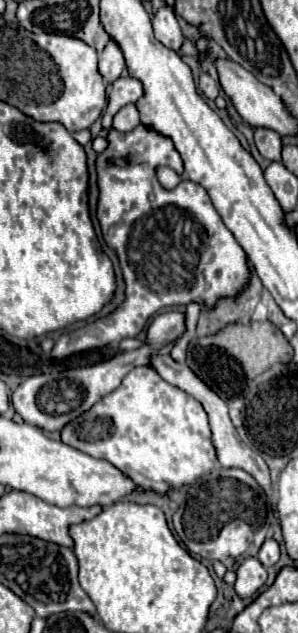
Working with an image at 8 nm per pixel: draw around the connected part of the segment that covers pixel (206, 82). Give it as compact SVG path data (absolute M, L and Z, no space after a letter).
M202 73L202 75L200 75L198 87L200 87L200 91L202 91L210 101L214 101L214 99L218 97L218 83L216 83L208 73Z

